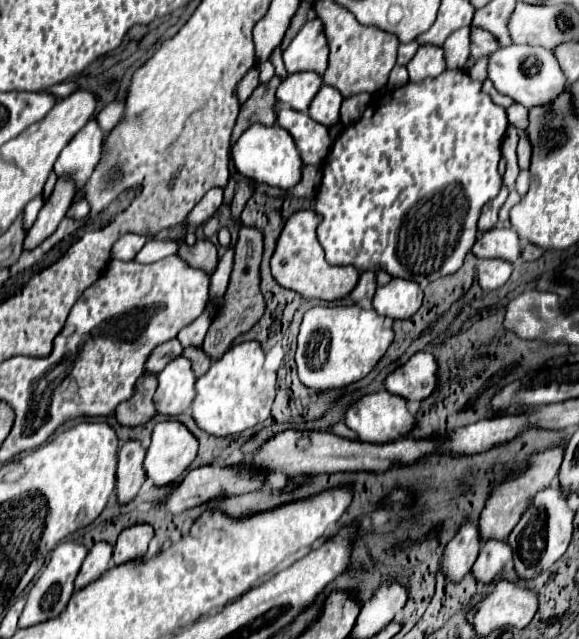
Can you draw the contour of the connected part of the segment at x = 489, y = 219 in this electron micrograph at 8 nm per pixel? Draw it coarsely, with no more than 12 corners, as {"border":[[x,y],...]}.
{"border":[[506,184],[500,194],[484,204],[478,230],[490,230],[498,224],[498,210],[508,196]]}

